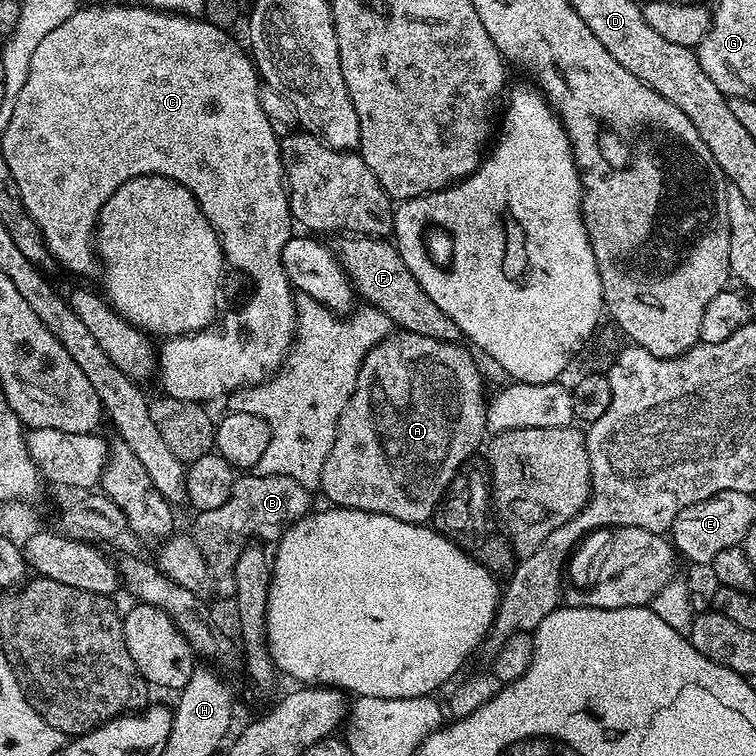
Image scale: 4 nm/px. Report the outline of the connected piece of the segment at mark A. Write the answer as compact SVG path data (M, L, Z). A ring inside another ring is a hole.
M403 330L393 331L380 344L374 345L366 354L362 366L358 370L358 382L354 394L350 394L350 402L342 410L336 427L334 446L330 446L330 454L320 471L319 491L324 491L324 496L329 505L338 508L353 508L386 514L390 518L398 518L402 522L411 524L428 524L433 519L434 513L444 492L450 486L454 474L467 460L473 459L476 447L481 444L486 436L484 426L484 410L486 395L484 396L484 380L476 369L476 360L463 348L463 343L438 338L426 338L426 334L414 334Z

